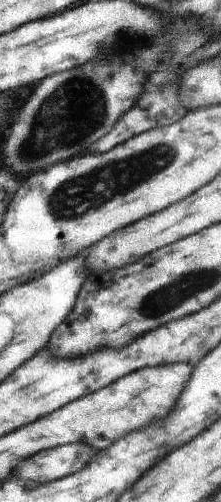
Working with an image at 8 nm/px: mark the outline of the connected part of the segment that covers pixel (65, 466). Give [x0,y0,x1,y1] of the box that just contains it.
[16,443,96,483]

